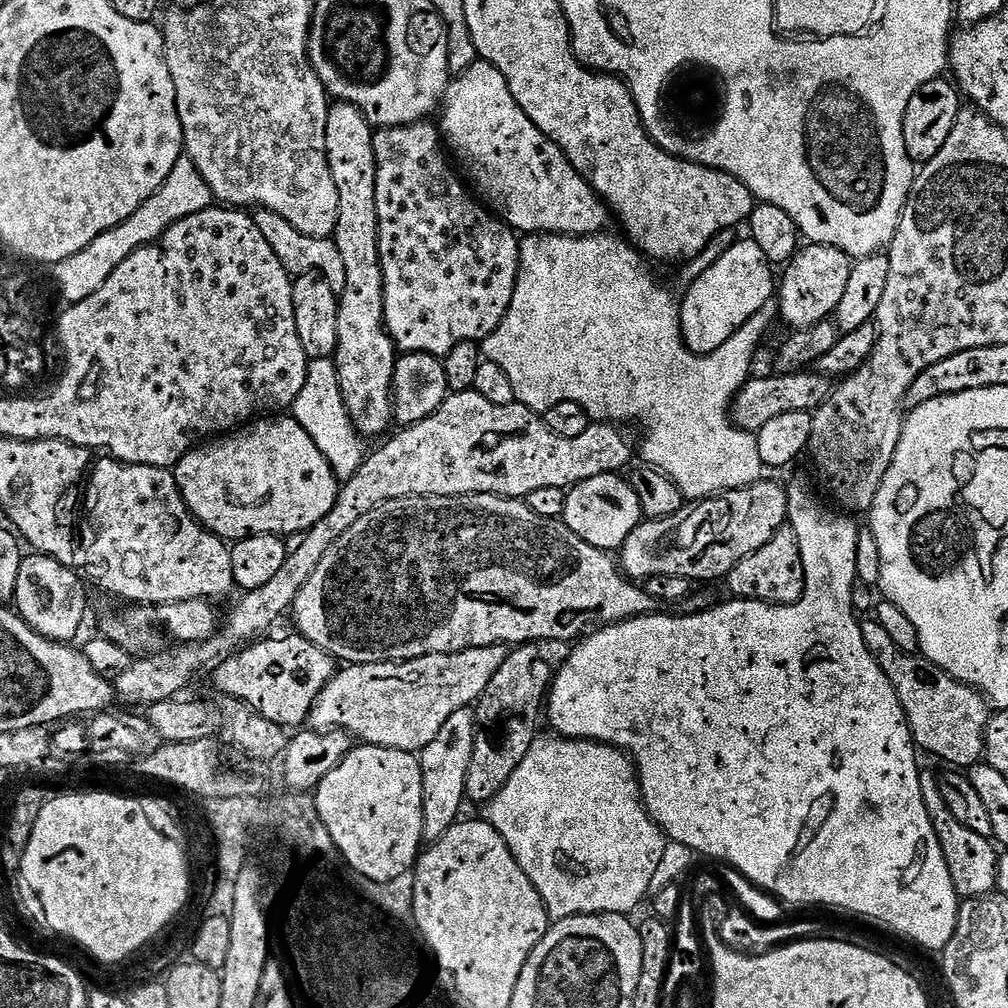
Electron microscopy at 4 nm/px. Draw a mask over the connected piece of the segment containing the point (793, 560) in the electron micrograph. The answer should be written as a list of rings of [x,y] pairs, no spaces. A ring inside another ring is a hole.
[[[790,527],[779,528],[762,546],[762,550],[754,550],[754,554],[746,554],[742,562],[734,566],[726,577],[726,583],[733,597],[742,600],[760,600],[763,604],[796,604],[804,593],[804,571],[802,570],[802,554],[798,550],[798,538]]]

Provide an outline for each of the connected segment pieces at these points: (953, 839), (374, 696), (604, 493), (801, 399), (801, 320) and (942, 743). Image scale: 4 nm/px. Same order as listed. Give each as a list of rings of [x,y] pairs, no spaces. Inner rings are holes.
[[[921,771],[920,785],[928,813],[932,815],[932,825],[938,834],[938,842],[942,846],[942,854],[946,858],[946,866],[950,866],[954,890],[962,898],[983,898],[995,893],[997,868],[1000,865],[997,845],[982,834],[966,834],[966,826],[962,826],[962,822],[958,822],[954,814],[944,811],[940,802],[940,781],[937,773]]]
[[[491,644],[485,648],[430,654],[387,664],[350,664],[341,667],[316,695],[307,723],[317,732],[340,729],[364,744],[419,753],[430,742],[434,742],[434,734],[442,730],[442,725],[446,718],[450,718],[450,714],[476,704],[508,653],[509,649],[505,645]]]
[[[609,474],[598,478],[586,478],[586,482],[573,484],[567,489],[562,519],[578,538],[590,546],[605,550],[618,550],[626,538],[642,523],[638,494],[634,494],[631,483],[623,475]]]
[[[803,370],[794,374],[771,374],[749,378],[737,393],[730,405],[730,419],[737,428],[744,432],[757,433],[766,426],[766,422],[779,418],[782,414],[795,412],[815,412],[826,398],[832,393],[833,381],[829,377],[820,375],[815,370]],[[757,379],[757,380],[756,380]]]
[[[809,243],[801,247],[783,269],[784,277],[778,280],[778,304],[780,316],[789,324],[789,329],[809,328],[818,322],[829,319],[835,313],[846,282],[850,282],[853,257],[840,246]]]
[[[877,627],[875,631],[867,633],[868,648],[898,694],[898,702],[906,714],[908,729],[917,749],[945,760],[956,770],[967,770],[973,764],[981,763],[983,734],[990,719],[987,699],[961,680],[955,680],[949,672],[942,671],[937,664],[924,659],[923,655],[903,652],[894,646],[894,638],[890,638],[884,628]]]

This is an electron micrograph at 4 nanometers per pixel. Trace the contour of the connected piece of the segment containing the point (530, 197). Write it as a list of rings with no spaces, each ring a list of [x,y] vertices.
[[[477,59],[476,63],[459,73],[449,83],[439,116],[438,128],[442,133],[443,143],[450,152],[452,147],[451,155],[454,160],[456,155],[455,163],[464,167],[463,175],[466,180],[468,175],[469,180],[467,183],[474,189],[475,195],[481,201],[487,202],[491,211],[502,218],[509,228],[520,234],[565,236],[595,236],[605,231],[604,223],[610,220],[610,213],[604,201],[573,170],[571,162],[564,157],[564,151],[553,140],[546,139],[538,126],[534,126],[534,122],[526,118],[518,102],[514,102],[508,83],[493,64]]]

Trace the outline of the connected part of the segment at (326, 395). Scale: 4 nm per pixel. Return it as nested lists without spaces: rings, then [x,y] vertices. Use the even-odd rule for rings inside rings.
[[[331,359],[309,360],[306,382],[296,398],[295,407],[297,409],[293,411],[293,419],[314,438],[318,450],[322,450],[322,454],[332,465],[332,473],[336,475],[337,481],[343,482],[350,479],[364,463],[366,451],[364,452],[363,446],[360,445],[362,437],[352,425],[352,420],[344,406],[340,379],[336,365]]]

